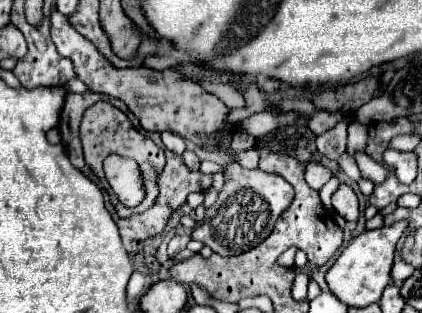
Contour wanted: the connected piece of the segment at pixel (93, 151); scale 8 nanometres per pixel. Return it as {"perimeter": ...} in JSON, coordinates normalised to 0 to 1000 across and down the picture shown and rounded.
{"perimeter":[[[225,326],[216,345],[206,345],[206,358],[197,364],[197,390],[192,390],[192,454],[197,454],[197,486],[201,486],[206,524],[216,530],[216,543],[220,543],[220,550],[230,556],[230,569],[239,575],[239,588],[244,588],[244,601],[254,607],[254,620],[258,620],[258,633],[263,633],[263,652],[277,665],[277,684],[282,684],[282,690],[310,690],[310,684],[344,677],[344,671],[353,671],[353,665],[367,652],[367,633],[344,626],[344,639],[339,639],[329,658],[301,665],[301,658],[291,658],[291,652],[277,639],[277,626],[268,620],[263,594],[258,594],[254,575],[249,575],[244,511],[249,511],[254,498],[263,498],[263,492],[282,492],[282,498],[291,498],[291,505],[320,511],[320,518],[329,524],[334,550],[339,550],[339,588],[344,588],[344,581],[358,581],[358,594],[367,594],[367,556],[377,556],[377,543],[386,543],[386,530],[391,530],[386,479],[382,479],[377,466],[367,466],[353,441],[344,441],[339,428],[329,428],[329,422],[310,403],[310,390],[301,383],[301,371],[296,371],[287,351],[277,351],[277,345],[273,345],[268,332],[258,332],[258,326]]]}

